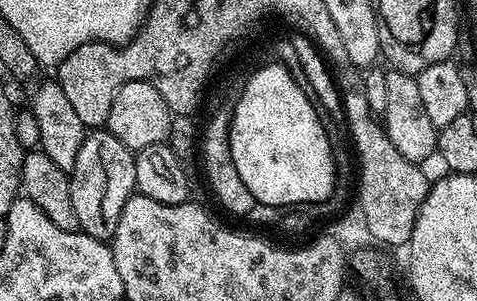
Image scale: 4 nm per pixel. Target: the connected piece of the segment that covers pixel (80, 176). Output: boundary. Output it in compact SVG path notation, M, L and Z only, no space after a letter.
M97 127L86 132L83 139L83 147L79 147L77 165L69 174L69 186L71 187L71 207L75 207L75 219L79 219L79 230L96 241L112 242L115 235L115 227L119 227L119 215L123 215L123 203L132 197L137 184L135 183L135 153L128 149L115 135L109 133L108 128Z

